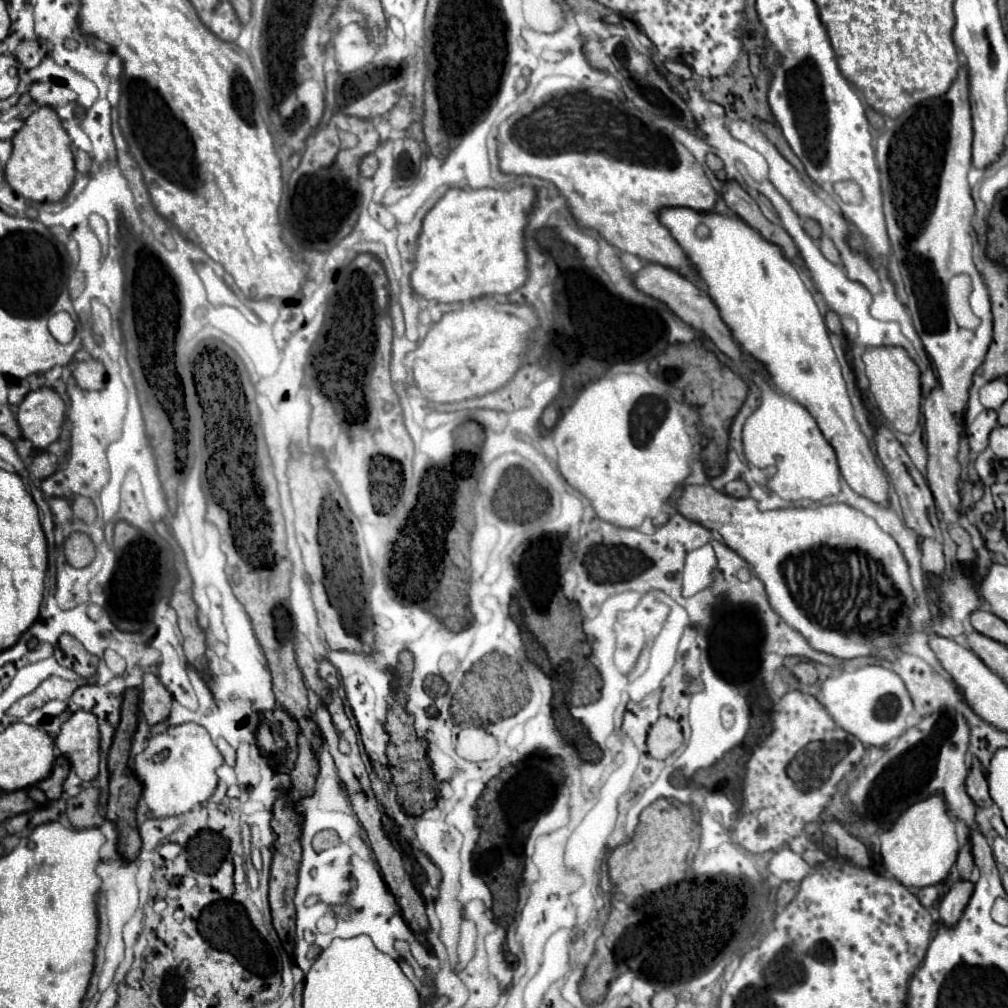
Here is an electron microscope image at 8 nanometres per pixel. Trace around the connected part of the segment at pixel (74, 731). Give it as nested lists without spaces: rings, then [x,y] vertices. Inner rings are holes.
[[[75,712],[61,724],[55,746],[67,756],[81,780],[93,780],[99,772],[99,728],[91,712]]]

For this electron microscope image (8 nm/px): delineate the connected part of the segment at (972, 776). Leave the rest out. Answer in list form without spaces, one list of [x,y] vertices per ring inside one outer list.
[[[973,758],[973,764],[971,764],[971,772],[967,776],[967,794],[971,796],[971,800],[977,806],[991,806],[993,804],[989,790],[987,790],[987,780],[985,780],[983,768],[981,768],[979,760],[975,760],[975,758]]]

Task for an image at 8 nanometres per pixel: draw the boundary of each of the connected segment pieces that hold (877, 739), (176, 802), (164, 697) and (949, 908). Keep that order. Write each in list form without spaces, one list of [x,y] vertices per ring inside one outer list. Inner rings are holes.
[[[865,666],[855,672],[829,676],[817,694],[835,724],[863,742],[863,746],[887,746],[907,730],[907,716],[913,712],[911,696],[903,680],[889,668]]]
[[[187,722],[179,726],[169,726],[165,732],[153,736],[147,748],[135,756],[133,772],[137,780],[143,784],[143,800],[153,818],[169,818],[189,812],[195,804],[205,802],[215,792],[217,788],[215,770],[221,764],[223,756],[211,742],[209,732],[195,722]],[[161,750],[169,750],[167,760],[153,762],[151,756]]]
[[[145,674],[139,694],[139,708],[149,724],[157,724],[165,720],[171,712],[171,694],[163,684],[159,684],[159,678],[155,674]]]
[[[955,882],[951,886],[951,890],[947,892],[947,896],[941,900],[939,904],[939,922],[947,928],[955,926],[971,898],[971,892],[973,892],[973,886],[971,882]]]

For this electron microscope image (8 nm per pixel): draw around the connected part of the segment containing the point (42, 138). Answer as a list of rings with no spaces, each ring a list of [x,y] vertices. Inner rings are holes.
[[[49,106],[35,110],[23,128],[13,136],[13,154],[5,166],[5,180],[11,190],[33,202],[61,202],[75,180],[71,140],[61,126],[57,112]]]

